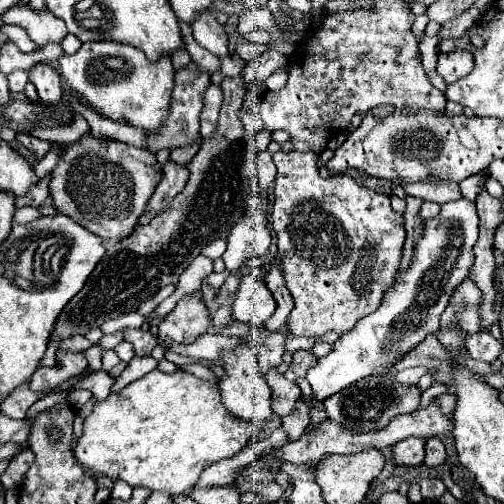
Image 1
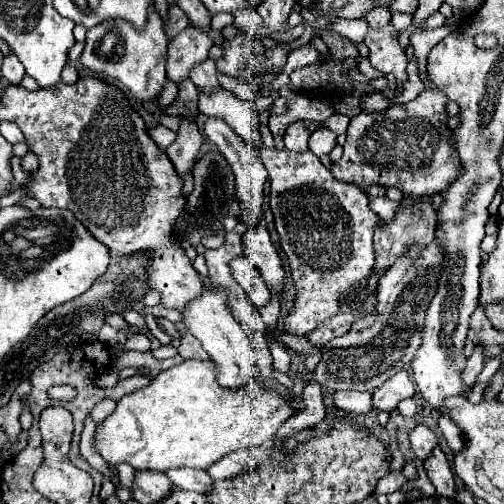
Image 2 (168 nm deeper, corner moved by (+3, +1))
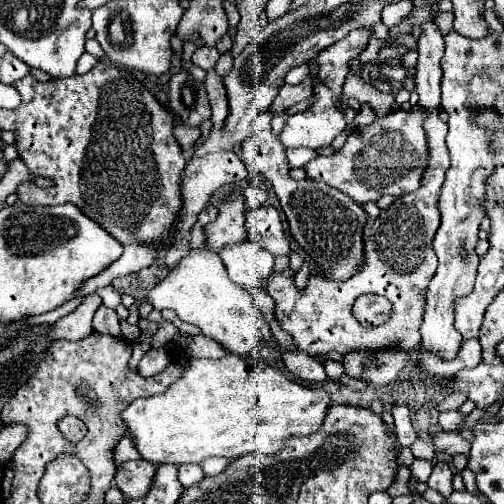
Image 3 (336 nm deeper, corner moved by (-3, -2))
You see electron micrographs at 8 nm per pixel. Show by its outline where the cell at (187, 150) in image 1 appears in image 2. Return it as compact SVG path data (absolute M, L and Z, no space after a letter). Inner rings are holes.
M188 78L179 85L179 92L174 102L166 109L167 113L186 115L189 119L195 120L199 114L198 99L199 92Z

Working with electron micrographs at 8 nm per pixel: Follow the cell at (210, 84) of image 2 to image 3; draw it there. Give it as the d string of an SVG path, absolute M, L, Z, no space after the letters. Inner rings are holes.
M200 46L196 48L196 52L192 54L192 62L204 70L208 68L214 68L216 66L216 60L218 60L218 50L214 46Z

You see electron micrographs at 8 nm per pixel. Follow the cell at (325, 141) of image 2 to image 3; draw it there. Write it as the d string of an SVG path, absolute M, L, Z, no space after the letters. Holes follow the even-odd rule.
M364 26L358 30L350 30L350 34L342 40L338 40L334 46L328 46L326 50L322 50L320 54L316 54L312 58L312 62L318 66L318 74L314 78L314 94L312 94L312 104L308 110L294 114L286 120L286 126L280 134L280 140L286 148L296 148L296 146L306 146L306 148L322 148L322 146L330 146L334 136L338 136L344 128L346 128L346 118L344 118L344 110L342 106L342 84L346 80L348 74L348 60L356 58L370 40L370 30L366 30Z

